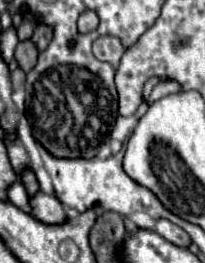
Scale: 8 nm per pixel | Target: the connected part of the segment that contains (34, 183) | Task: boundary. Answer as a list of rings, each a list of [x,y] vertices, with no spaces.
[[[25,169],[21,173],[21,183],[23,183],[23,187],[25,187],[25,191],[27,191],[29,197],[33,197],[35,193],[39,193],[39,181],[37,181],[37,177],[35,177],[35,173],[31,169]]]

